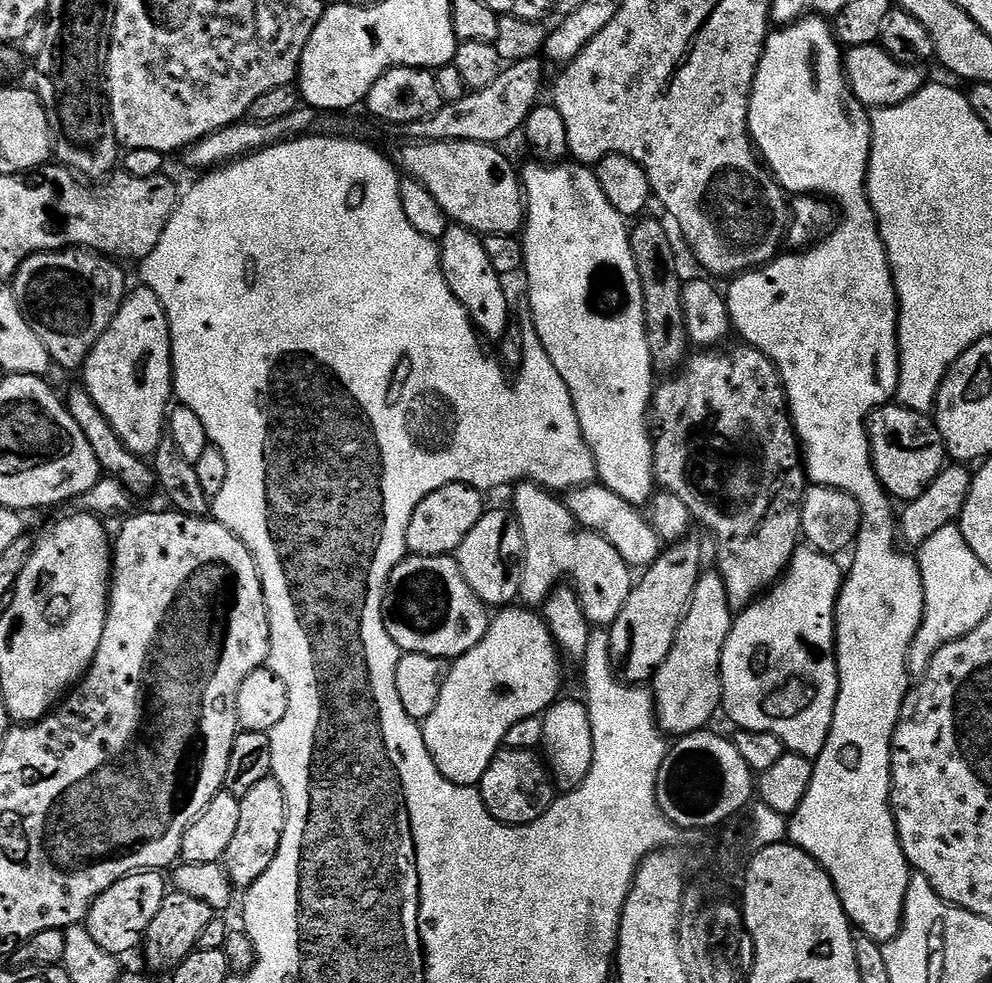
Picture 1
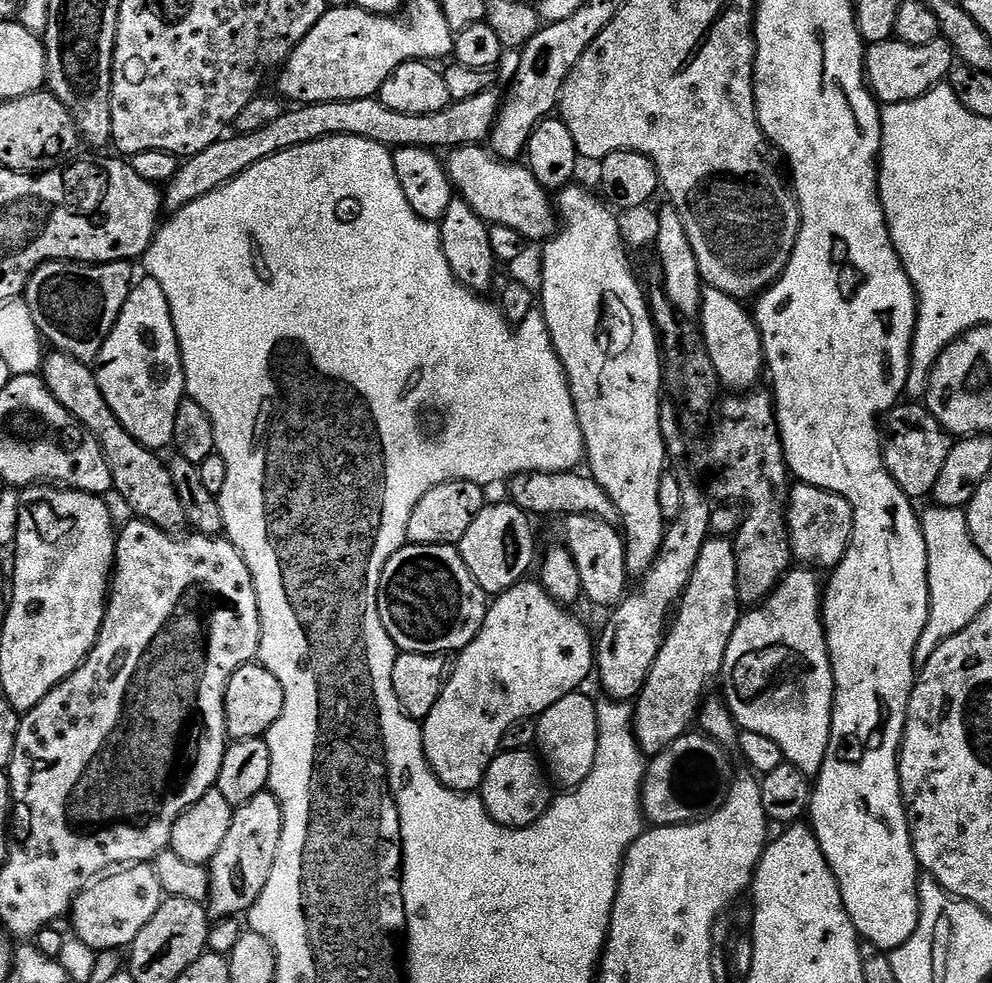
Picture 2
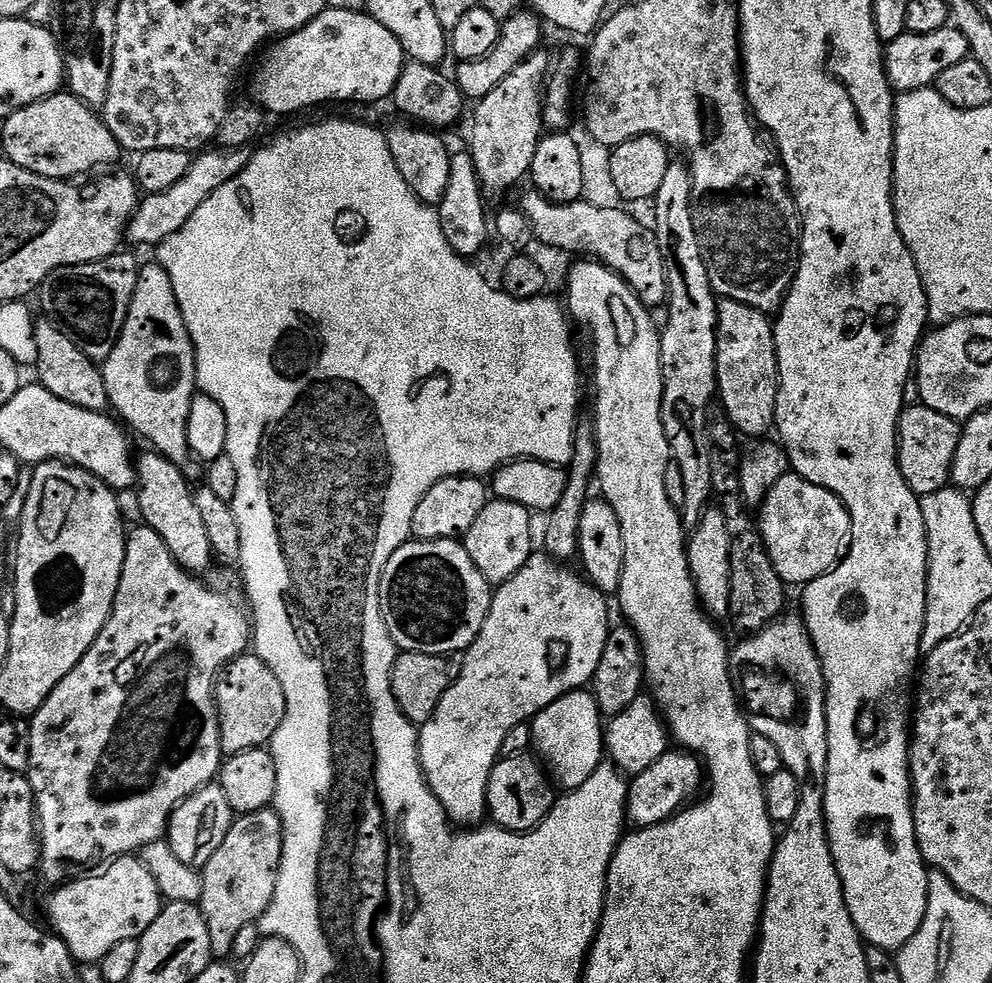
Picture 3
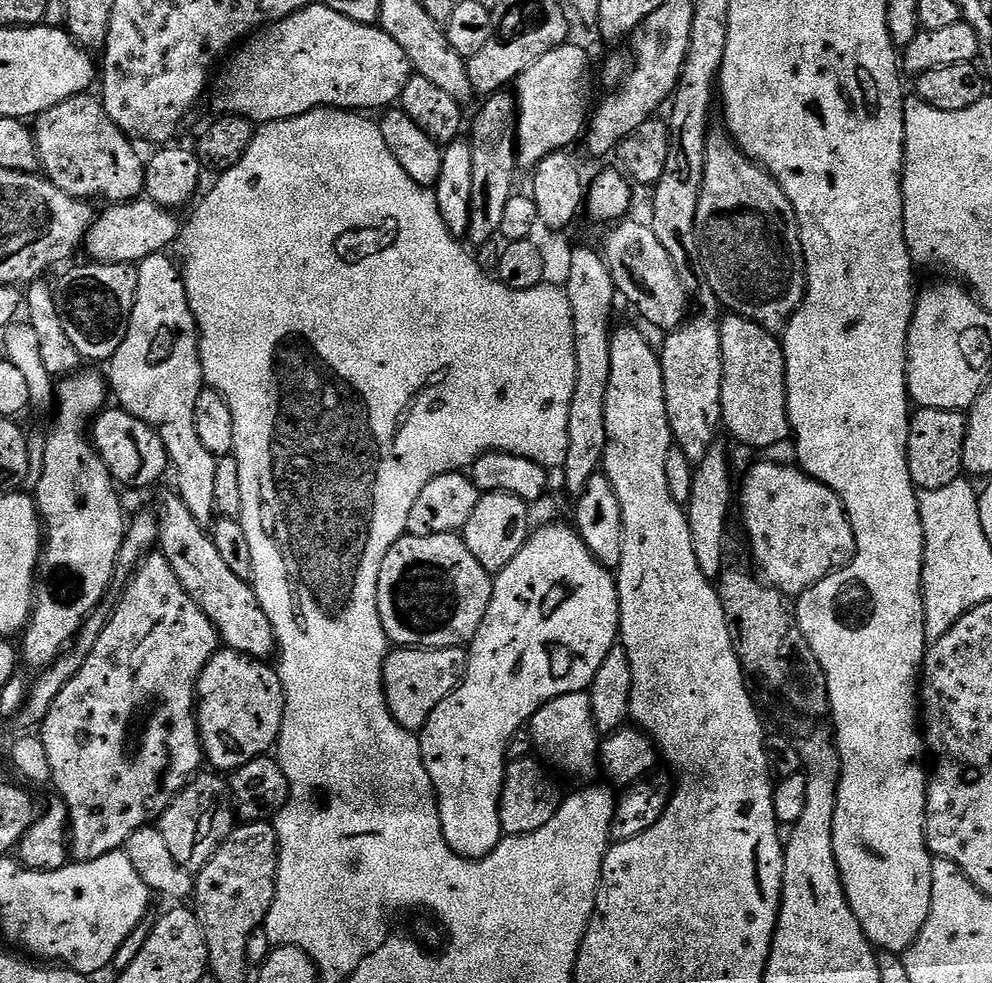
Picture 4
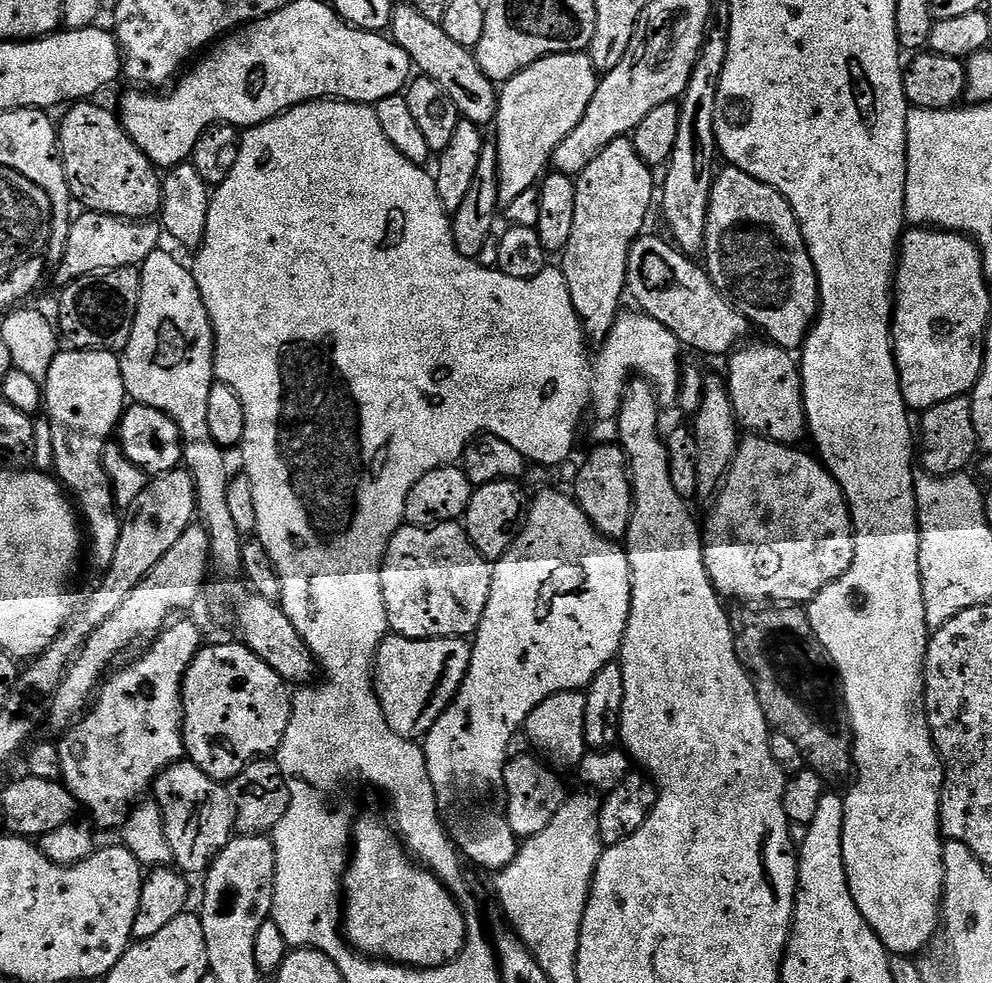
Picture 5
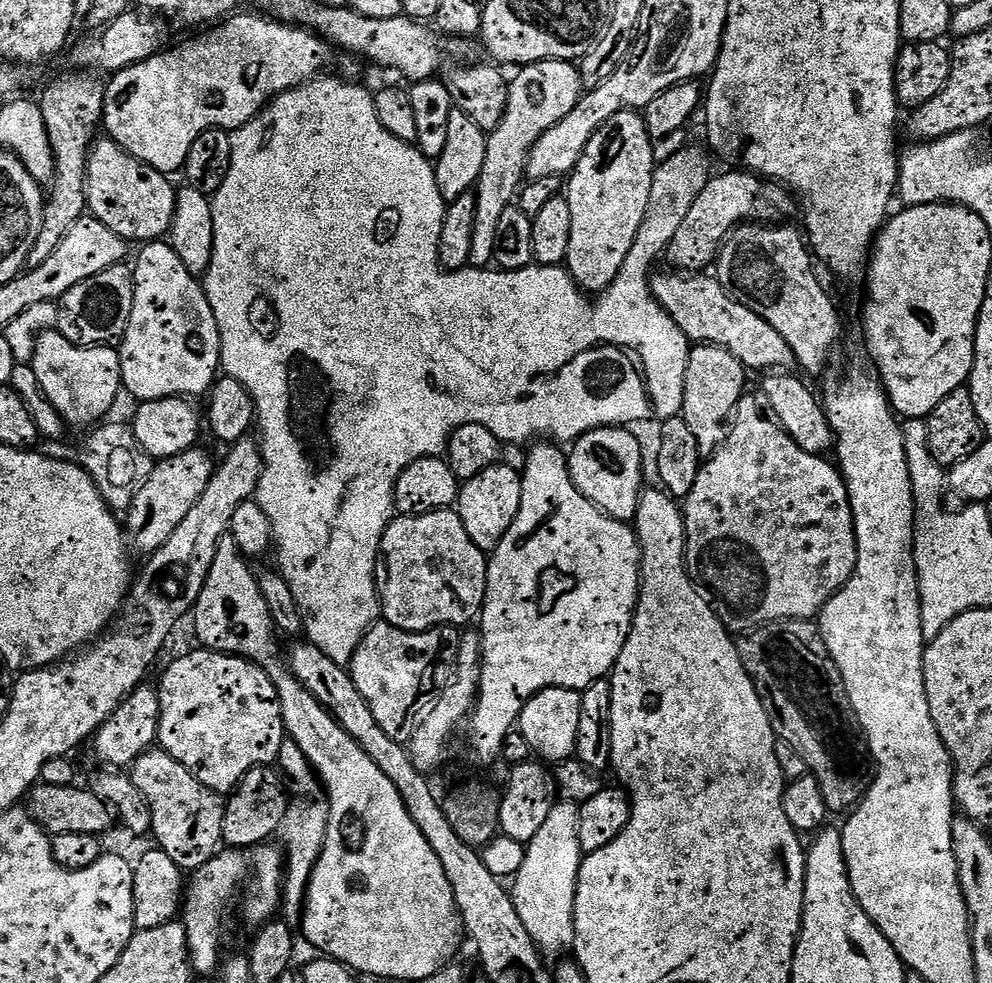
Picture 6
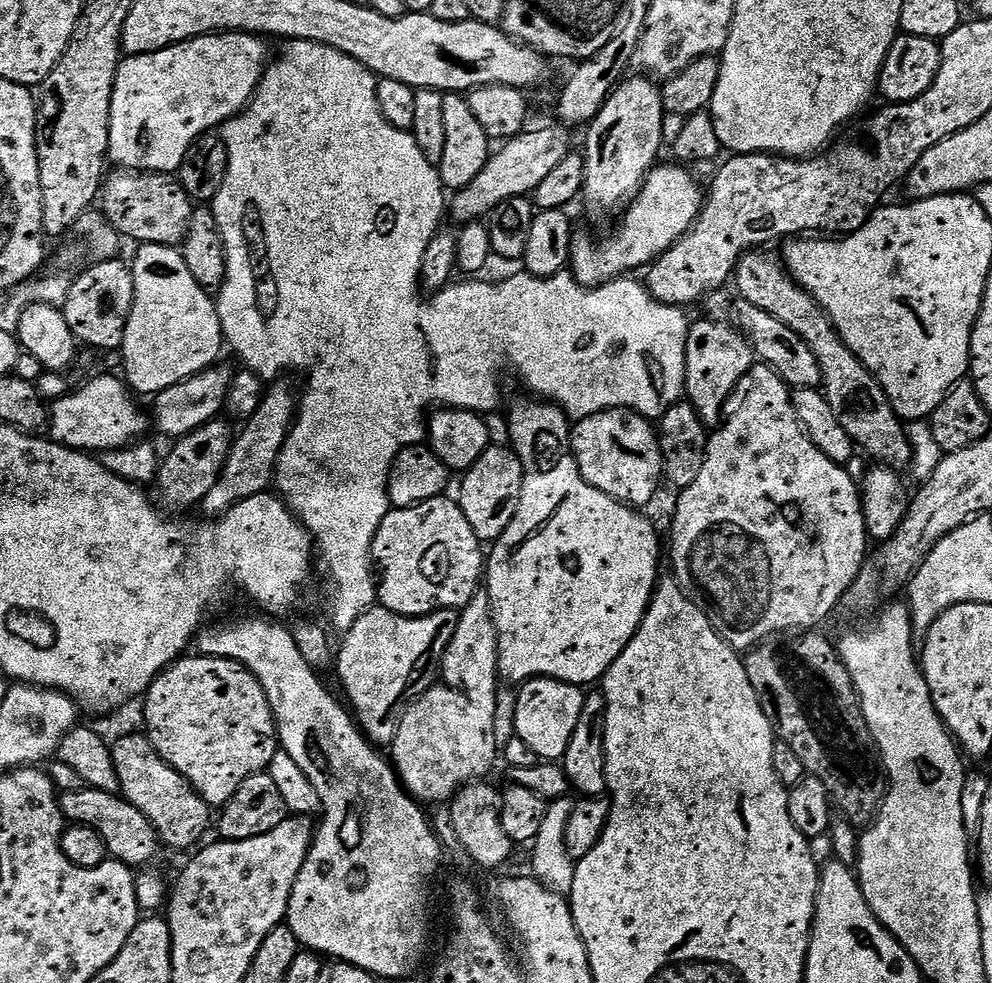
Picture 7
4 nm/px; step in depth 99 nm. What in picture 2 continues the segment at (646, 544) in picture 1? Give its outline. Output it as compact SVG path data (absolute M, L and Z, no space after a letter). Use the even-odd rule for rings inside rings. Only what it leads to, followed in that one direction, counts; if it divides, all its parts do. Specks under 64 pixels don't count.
M573 470L570 472L523 472L520 476L513 476L507 485L511 503L526 513L536 516L593 516L605 520L607 524L616 524L620 515L606 490L598 486L598 482L591 474Z

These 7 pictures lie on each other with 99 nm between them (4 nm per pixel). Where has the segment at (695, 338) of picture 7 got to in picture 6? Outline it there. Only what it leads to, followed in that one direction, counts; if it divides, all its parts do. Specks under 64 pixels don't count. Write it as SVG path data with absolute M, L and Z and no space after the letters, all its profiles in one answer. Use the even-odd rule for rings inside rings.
M697 344L689 351L680 410L686 426L690 426L690 431L694 433L694 442L698 442L701 457L712 456L728 436L728 423L746 395L744 376L746 377L746 370L742 362L738 362L730 350L716 344Z

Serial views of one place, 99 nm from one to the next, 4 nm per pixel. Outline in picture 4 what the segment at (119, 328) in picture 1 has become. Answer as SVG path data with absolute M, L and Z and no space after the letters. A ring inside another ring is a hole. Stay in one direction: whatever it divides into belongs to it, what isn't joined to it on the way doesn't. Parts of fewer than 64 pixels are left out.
M159 252L153 256L148 256L146 259L141 260L136 268L138 274L138 290L136 291L136 305L132 311L132 317L128 323L128 333L124 339L124 345L115 352L110 361L110 367L112 367L112 380L110 376L110 388L116 396L120 399L119 407L125 412L129 412L131 416L137 416L139 420L145 420L146 423L151 425L160 433L164 445L168 450L168 459L171 467L176 468L176 476L180 479L180 488L178 488L178 494L186 502L186 506L195 514L197 520L201 522L208 522L208 519L212 516L212 511L216 508L216 472L218 473L218 457L214 454L210 454L210 450L206 450L206 446L202 442L200 437L200 429L196 427L196 407L200 401L201 392L205 391L206 385L204 383L204 367L200 363L200 341L198 339L198 329L196 326L196 320L192 316L192 311L188 305L188 295L184 289L184 277L181 269L174 261L168 257L168 254Z

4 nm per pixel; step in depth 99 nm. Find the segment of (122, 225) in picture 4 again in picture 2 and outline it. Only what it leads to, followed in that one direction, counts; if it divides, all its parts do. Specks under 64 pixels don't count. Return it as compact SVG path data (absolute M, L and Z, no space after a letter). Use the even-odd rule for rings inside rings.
M489 90L482 94L474 94L474 98L450 103L446 110L438 110L438 114L398 114L398 110L382 106L379 98L371 96L357 100L302 104L284 111L282 118L276 119L271 126L265 126L263 130L254 130L254 134L229 135L214 142L214 146L206 146L202 154L187 157L177 167L176 177L168 181L163 189L162 204L169 213L181 212L190 202L218 190L223 184L228 184L246 170L250 170L250 166L294 146L302 146L306 142L314 142L327 136L366 138L389 150L406 146L451 150L465 148L468 144L483 145L491 137L501 103L501 93Z

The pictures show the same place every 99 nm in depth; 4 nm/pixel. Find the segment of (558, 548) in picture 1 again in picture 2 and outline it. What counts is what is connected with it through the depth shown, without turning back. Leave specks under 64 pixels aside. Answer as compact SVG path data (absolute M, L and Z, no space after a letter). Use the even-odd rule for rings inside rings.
M569 516L565 524L568 525L564 528L563 543L578 566L578 574L582 574L584 596L601 604L605 610L611 609L625 599L624 587L630 579L628 554L621 529L593 516Z

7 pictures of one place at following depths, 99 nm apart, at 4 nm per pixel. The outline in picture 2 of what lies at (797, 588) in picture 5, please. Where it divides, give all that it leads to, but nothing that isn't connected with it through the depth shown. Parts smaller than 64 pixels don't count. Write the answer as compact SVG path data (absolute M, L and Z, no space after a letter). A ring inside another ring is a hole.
M799 482L788 493L788 541L801 565L831 570L842 562L852 540L852 507L846 498Z

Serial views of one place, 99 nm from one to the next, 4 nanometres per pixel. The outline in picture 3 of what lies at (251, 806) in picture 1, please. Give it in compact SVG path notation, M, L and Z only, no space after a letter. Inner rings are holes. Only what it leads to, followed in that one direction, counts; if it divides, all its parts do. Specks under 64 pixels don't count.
M275 807L233 819L222 846L214 850L200 878L202 898L198 907L210 930L213 957L228 958L236 939L264 915L274 898L283 857L284 823Z

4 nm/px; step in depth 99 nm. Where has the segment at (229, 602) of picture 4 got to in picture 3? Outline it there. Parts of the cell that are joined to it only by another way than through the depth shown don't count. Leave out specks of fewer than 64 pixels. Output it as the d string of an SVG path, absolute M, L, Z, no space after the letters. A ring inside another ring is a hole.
M155 450L139 453L136 465L136 504L140 507L140 516L147 527L152 528L162 538L170 554L188 572L204 574L214 564L210 537L206 534L206 525L198 511L193 485L188 485L184 477L185 469L170 462Z

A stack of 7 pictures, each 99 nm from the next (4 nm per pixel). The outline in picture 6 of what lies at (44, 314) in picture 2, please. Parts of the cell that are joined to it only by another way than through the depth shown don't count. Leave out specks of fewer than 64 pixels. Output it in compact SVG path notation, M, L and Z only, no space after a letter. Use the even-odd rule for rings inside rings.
M127 263L115 264L78 286L70 286L58 301L56 328L70 342L83 348L108 348L119 345L130 322L130 310L134 310L134 272Z

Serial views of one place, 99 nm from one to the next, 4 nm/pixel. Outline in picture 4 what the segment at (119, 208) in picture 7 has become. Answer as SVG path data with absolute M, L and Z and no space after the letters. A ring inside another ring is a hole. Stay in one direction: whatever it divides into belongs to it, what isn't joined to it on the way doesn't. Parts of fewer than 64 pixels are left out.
M92 94L75 96L35 121L34 135L43 175L56 188L77 200L108 200L109 205L141 199L146 192L146 164L136 153L137 145L106 114L103 103Z

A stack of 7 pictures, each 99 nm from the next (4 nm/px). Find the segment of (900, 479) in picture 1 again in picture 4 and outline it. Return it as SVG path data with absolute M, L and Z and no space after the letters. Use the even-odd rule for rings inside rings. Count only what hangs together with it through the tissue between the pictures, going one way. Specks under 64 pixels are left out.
M920 408L908 425L908 465L917 489L936 490L961 479L964 472L964 443L968 433L965 417L959 411Z

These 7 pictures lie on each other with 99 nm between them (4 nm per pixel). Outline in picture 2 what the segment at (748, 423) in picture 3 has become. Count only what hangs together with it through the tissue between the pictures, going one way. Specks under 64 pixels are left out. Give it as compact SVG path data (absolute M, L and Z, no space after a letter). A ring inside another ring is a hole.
M705 287L704 301L698 317L698 335L704 341L710 362L717 370L717 376L725 389L736 394L743 394L755 389L756 384L766 372L762 334L756 325L756 317L743 308L737 297L726 294L717 288Z

